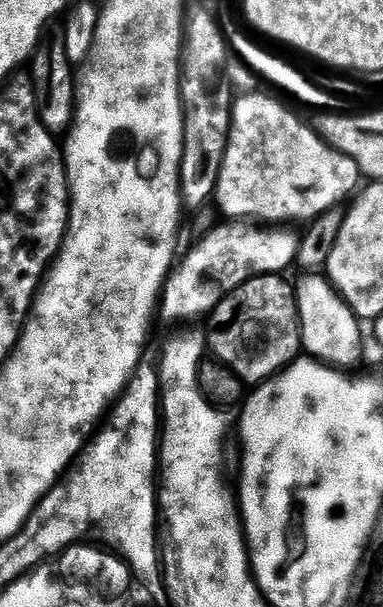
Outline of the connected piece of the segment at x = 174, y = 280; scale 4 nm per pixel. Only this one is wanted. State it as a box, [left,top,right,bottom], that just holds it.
[160,222,300,322]

